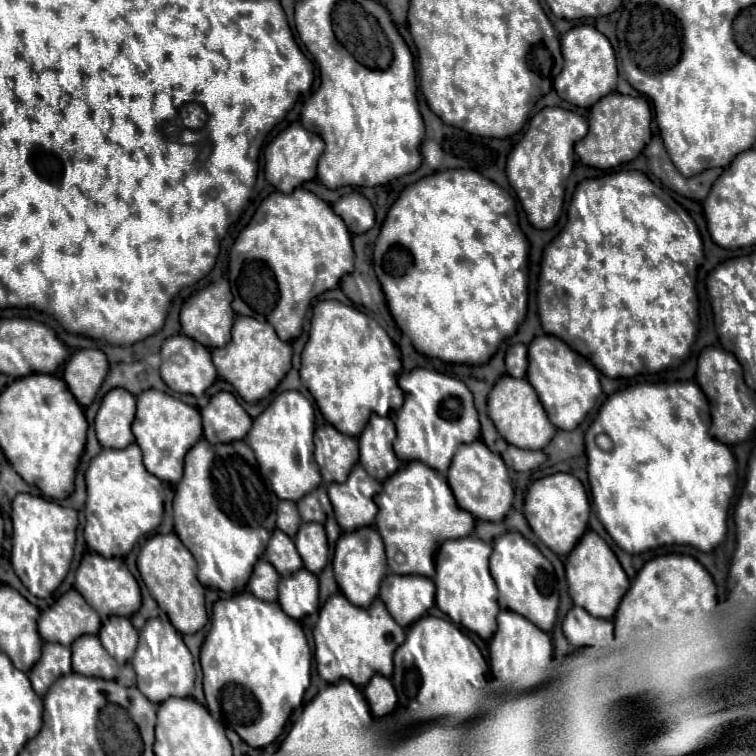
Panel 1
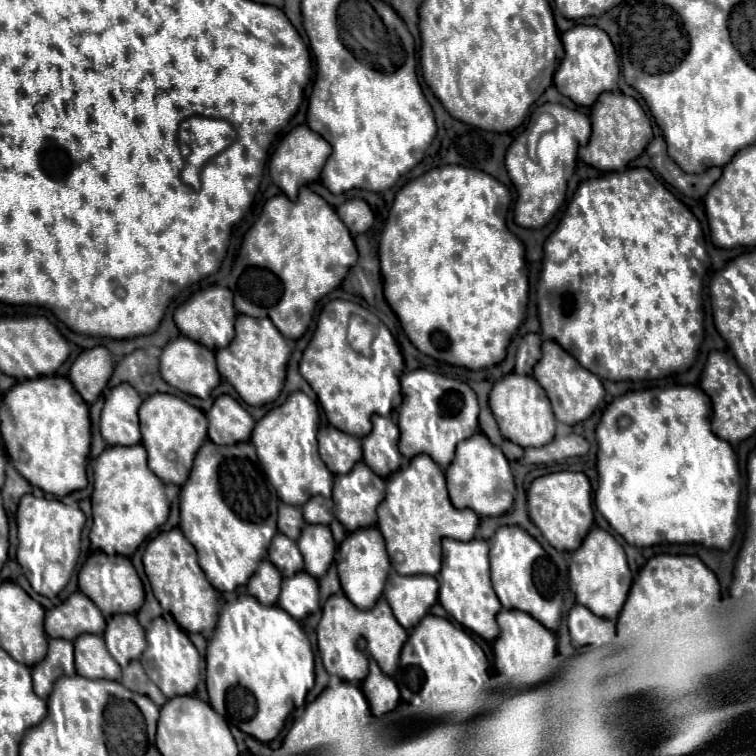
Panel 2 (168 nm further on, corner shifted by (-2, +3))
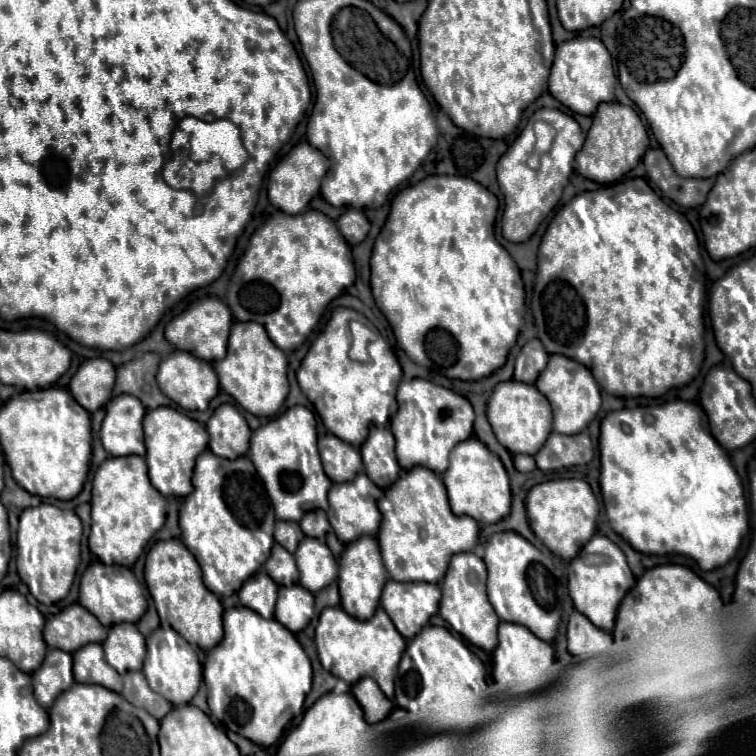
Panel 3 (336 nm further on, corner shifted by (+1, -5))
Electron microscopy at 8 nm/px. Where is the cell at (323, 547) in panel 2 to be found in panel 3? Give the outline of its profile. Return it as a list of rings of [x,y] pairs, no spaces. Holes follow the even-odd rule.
[[[304,537],[294,555],[300,571],[300,585],[304,589],[316,593],[336,579],[338,563],[324,541]]]

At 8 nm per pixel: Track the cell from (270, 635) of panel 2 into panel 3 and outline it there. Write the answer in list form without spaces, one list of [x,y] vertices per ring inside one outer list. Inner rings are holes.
[[[234,607],[224,613],[224,637],[208,651],[204,663],[204,683],[208,689],[208,705],[214,721],[226,729],[250,739],[256,745],[268,747],[278,741],[286,723],[303,712],[304,699],[312,687],[312,666],[296,635],[276,619],[264,619],[248,607]]]

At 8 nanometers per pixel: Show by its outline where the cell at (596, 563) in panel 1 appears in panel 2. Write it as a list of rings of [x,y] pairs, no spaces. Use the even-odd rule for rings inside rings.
[[[593,527],[583,545],[571,555],[569,563],[569,583],[571,589],[575,591],[577,603],[583,603],[589,611],[595,611],[595,615],[599,617],[617,621],[619,611],[627,599],[631,581],[633,577],[623,547],[607,531]]]

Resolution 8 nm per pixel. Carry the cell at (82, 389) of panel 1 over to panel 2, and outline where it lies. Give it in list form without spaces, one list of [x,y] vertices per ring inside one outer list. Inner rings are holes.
[[[105,347],[83,351],[71,365],[69,379],[87,403],[93,403],[105,389],[113,373],[113,359]]]

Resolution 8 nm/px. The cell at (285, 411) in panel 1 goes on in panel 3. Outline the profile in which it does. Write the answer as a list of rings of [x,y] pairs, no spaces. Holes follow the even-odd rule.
[[[304,405],[286,409],[280,417],[270,419],[252,433],[248,451],[276,511],[278,519],[298,521],[306,511],[328,509],[328,489],[332,481],[326,477],[318,447],[316,447],[316,419]]]

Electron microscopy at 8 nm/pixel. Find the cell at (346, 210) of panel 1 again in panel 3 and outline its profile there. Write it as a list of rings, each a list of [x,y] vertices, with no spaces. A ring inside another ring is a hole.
[[[356,209],[344,211],[336,219],[336,225],[350,245],[358,245],[360,241],[364,241],[364,237],[370,231],[370,221],[366,219],[366,215],[362,211],[356,211]]]

